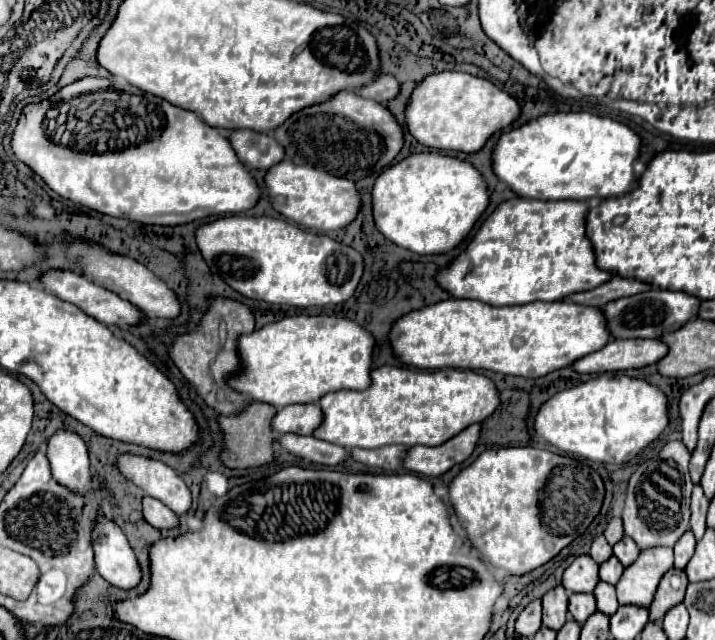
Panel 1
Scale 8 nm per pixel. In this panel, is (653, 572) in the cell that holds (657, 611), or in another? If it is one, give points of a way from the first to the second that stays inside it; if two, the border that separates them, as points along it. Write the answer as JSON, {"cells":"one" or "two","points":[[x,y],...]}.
{"cells":"two","points":[[649,610],[662,577],[670,569],[675,568]]}

